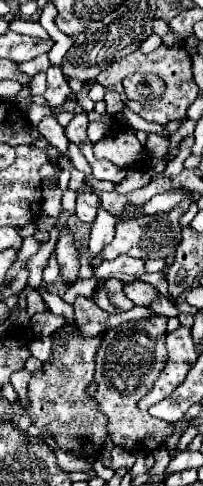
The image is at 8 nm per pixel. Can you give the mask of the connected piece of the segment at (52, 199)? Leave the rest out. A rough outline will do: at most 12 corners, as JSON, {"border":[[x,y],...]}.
{"border":[[44,190],[44,212],[54,222],[64,210],[60,190]]}

